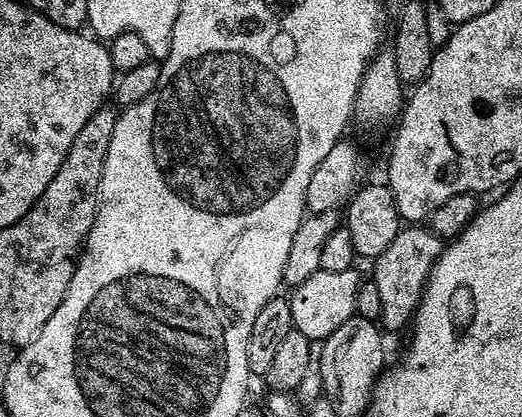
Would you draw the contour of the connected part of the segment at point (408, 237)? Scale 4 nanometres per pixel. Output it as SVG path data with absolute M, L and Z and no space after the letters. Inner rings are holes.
M408 224L400 229L394 240L390 240L386 252L375 258L373 266L376 267L370 278L378 284L382 296L382 313L378 322L385 331L400 330L403 326L405 329L415 318L426 280L444 248L445 243L427 225Z

